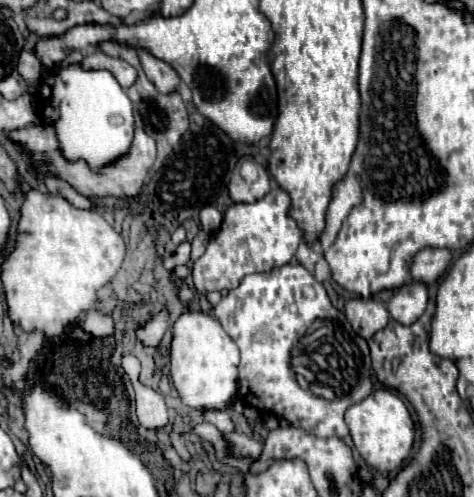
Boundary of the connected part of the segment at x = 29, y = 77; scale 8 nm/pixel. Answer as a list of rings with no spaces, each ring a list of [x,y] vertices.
[[[22,51],[20,53],[20,59],[18,59],[18,73],[22,75],[22,79],[32,85],[32,83],[38,83],[40,81],[40,61],[36,61],[36,55],[32,51]]]

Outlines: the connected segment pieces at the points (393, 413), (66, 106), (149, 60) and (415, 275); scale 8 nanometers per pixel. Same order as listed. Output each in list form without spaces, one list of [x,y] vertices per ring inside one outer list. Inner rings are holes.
[[[378,389],[370,393],[364,401],[352,405],[346,411],[346,423],[356,451],[374,471],[386,473],[398,469],[412,451],[414,433],[416,433],[414,421],[404,401],[390,389]]]
[[[80,63],[58,67],[42,79],[34,99],[42,123],[56,129],[64,159],[82,159],[92,171],[100,171],[130,151],[134,137],[132,101],[110,71],[84,69]]]
[[[138,51],[140,53],[140,63],[142,63],[142,69],[146,73],[146,77],[154,83],[154,87],[162,93],[162,95],[168,95],[172,91],[176,91],[178,83],[180,83],[180,77],[178,73],[164,61],[152,57],[148,51]]]
[[[422,249],[412,261],[412,279],[420,283],[434,283],[448,267],[452,253],[448,249]]]

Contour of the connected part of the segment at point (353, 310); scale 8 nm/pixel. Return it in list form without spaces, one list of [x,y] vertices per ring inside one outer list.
[[[350,299],[344,305],[344,313],[352,323],[352,329],[364,339],[370,339],[376,331],[384,329],[390,319],[386,305],[374,299]]]

